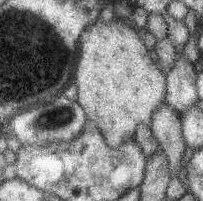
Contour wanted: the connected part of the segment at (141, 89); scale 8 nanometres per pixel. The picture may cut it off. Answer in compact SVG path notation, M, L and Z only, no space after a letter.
M113 18L109 23L97 19L97 23L89 26L85 39L81 39L81 63L77 62L77 79L75 85L79 89L77 101L87 112L89 122L96 124L103 132L108 146L112 148L121 147L129 139L135 139L135 131L140 125L150 127L153 114L163 103L167 95L167 77L159 64L153 62L149 49L126 20Z

